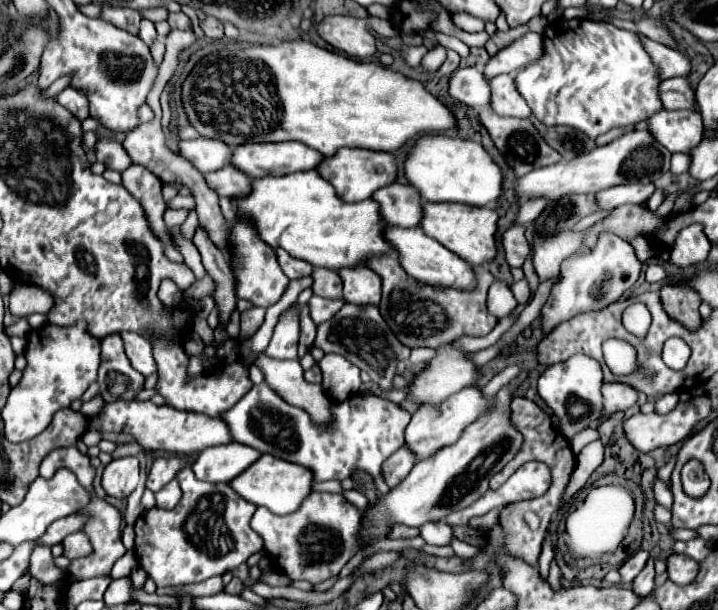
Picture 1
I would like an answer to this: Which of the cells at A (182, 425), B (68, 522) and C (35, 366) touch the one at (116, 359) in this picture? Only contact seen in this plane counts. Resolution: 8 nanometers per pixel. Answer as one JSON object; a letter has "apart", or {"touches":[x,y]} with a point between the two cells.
{"A":{"touches":[121,400]},"B":"apart","C":{"touches":[100,360]}}

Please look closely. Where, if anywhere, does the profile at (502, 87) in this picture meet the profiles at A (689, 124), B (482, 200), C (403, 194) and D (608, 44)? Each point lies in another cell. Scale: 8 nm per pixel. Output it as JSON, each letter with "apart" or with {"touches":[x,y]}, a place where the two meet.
{"A":"apart","B":"apart","C":"apart","D":{"touches":[522,95]}}

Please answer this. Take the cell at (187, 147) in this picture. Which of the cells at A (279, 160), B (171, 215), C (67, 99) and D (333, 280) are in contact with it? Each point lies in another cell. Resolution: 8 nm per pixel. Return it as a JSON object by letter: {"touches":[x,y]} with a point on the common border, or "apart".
{"A":{"touches":[231,155]},"B":"apart","C":"apart","D":"apart"}

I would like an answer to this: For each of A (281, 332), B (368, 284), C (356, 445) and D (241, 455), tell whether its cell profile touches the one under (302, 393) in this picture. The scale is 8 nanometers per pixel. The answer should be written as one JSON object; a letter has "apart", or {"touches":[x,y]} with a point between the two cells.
{"A":{"touches":[279,359]},"B":"apart","C":{"touches":[301,406]},"D":"apart"}

